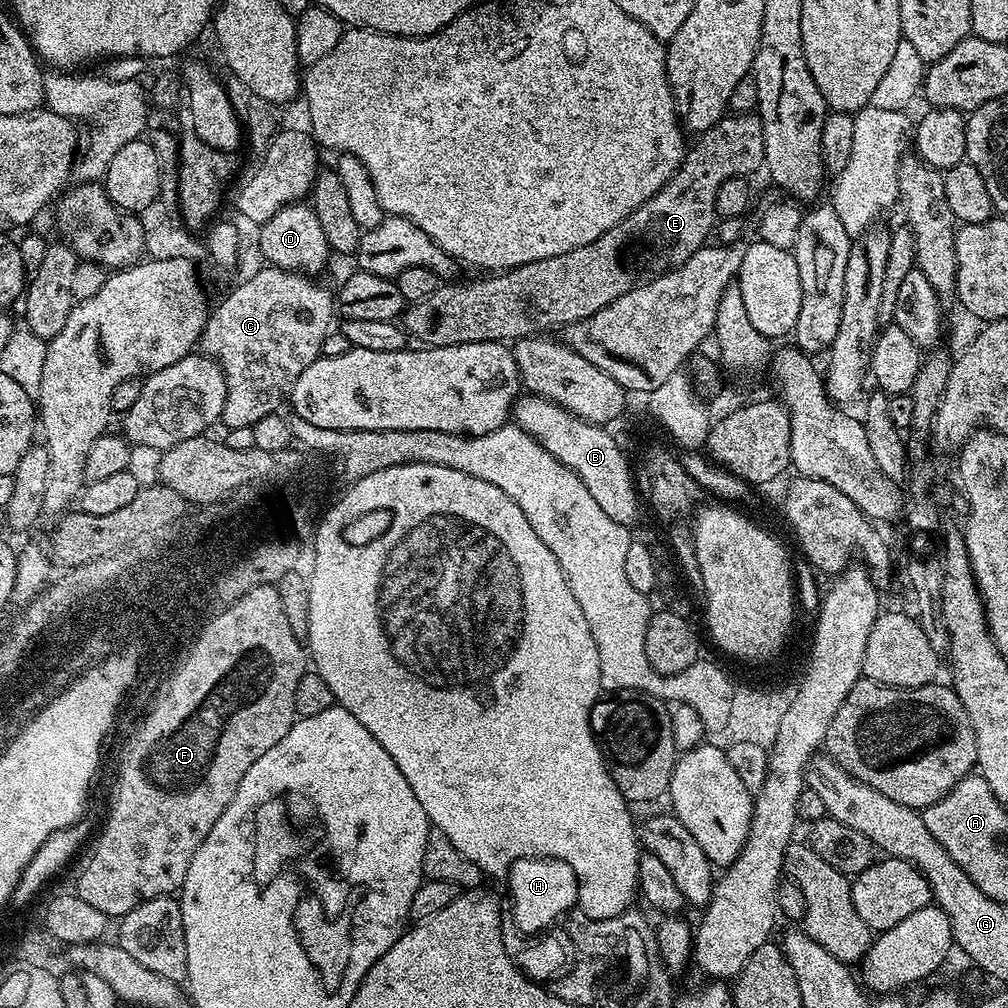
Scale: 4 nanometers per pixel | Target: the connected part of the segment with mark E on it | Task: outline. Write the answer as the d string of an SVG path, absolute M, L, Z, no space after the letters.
M738 112L735 114L726 114L714 126L710 126L710 130L699 133L695 137L696 145L689 147L684 154L684 161L680 163L680 169L666 182L666 186L662 186L662 190L658 190L654 194L654 198L650 198L646 202L642 202L642 206L638 206L638 210L634 210L622 222L618 222L618 226L614 226L610 230L606 230L598 238L594 238L594 242L590 242L586 246L578 246L578 250L570 250L566 254L558 254L554 258L546 258L538 262L530 262L523 264L517 268L509 268L501 271L499 274L488 274L485 280L472 280L469 284L448 284L452 282L441 283L439 288L434 290L434 294L430 294L430 298L422 298L422 302L405 307L402 313L402 327L409 337L417 336L420 339L421 345L430 348L441 348L442 346L454 346L455 344L469 344L470 342L482 342L483 340L498 340L501 342L515 342L523 340L526 336L535 336L537 334L547 333L547 328L557 328L563 330L568 324L580 322L582 319L596 314L598 310L608 306L610 303L618 299L620 295L626 294L638 283L638 277L634 273L628 272L628 260L632 260L636 256L636 260L640 264L645 264L652 274L660 274L665 270L678 268L680 264L686 262L688 258L699 248L709 243L710 237L714 232L714 225L717 223L718 217L716 214L716 199L718 198L718 186L722 186L722 182L726 182L735 176L751 177L751 172L761 171L764 162L764 139L762 138L762 122L759 115L750 112Z

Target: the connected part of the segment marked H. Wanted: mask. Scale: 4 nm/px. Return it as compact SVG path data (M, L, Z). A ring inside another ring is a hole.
M532 856L516 859L509 868L506 883L510 886L510 907L514 914L514 924L525 935L549 929L554 922L553 918L560 915L563 917L578 902L577 875L574 874L573 867L562 859Z

